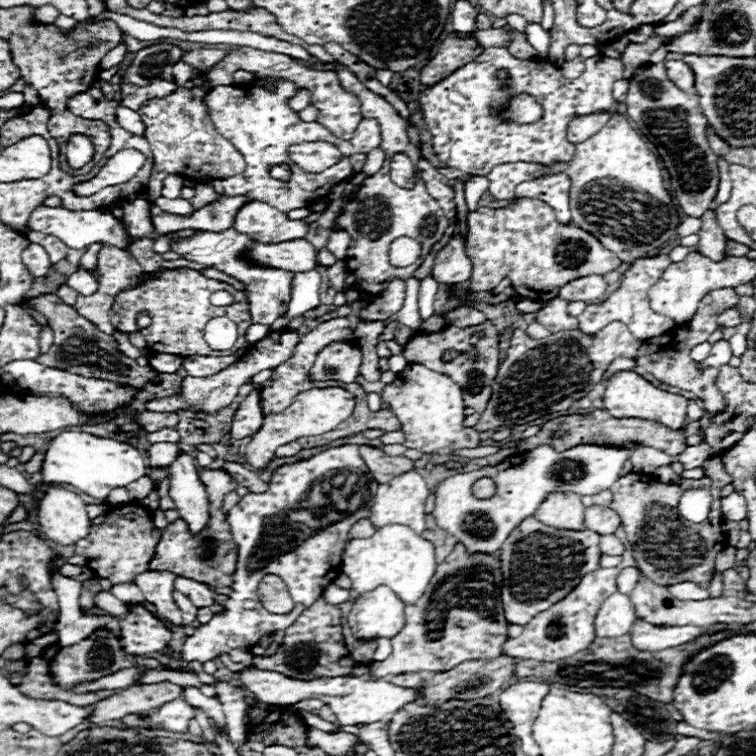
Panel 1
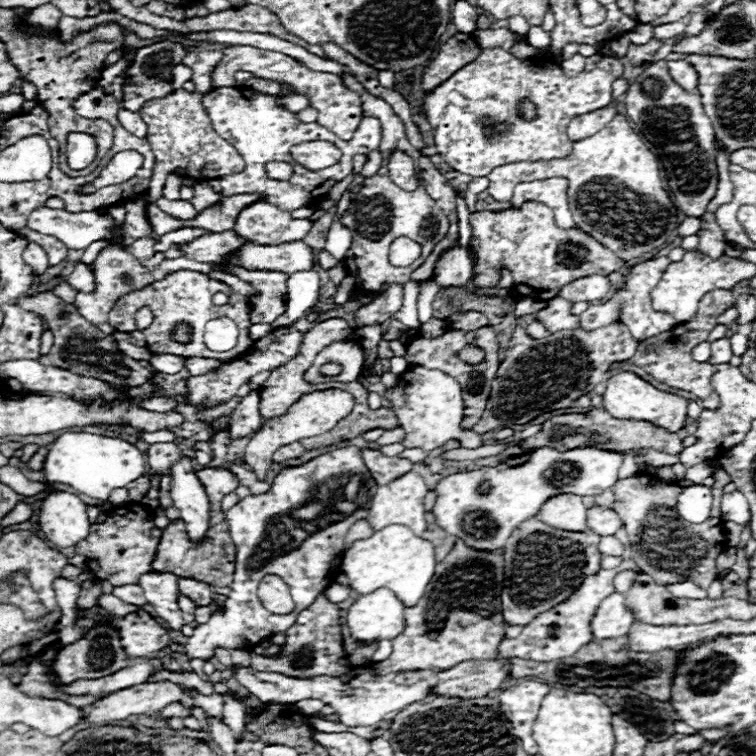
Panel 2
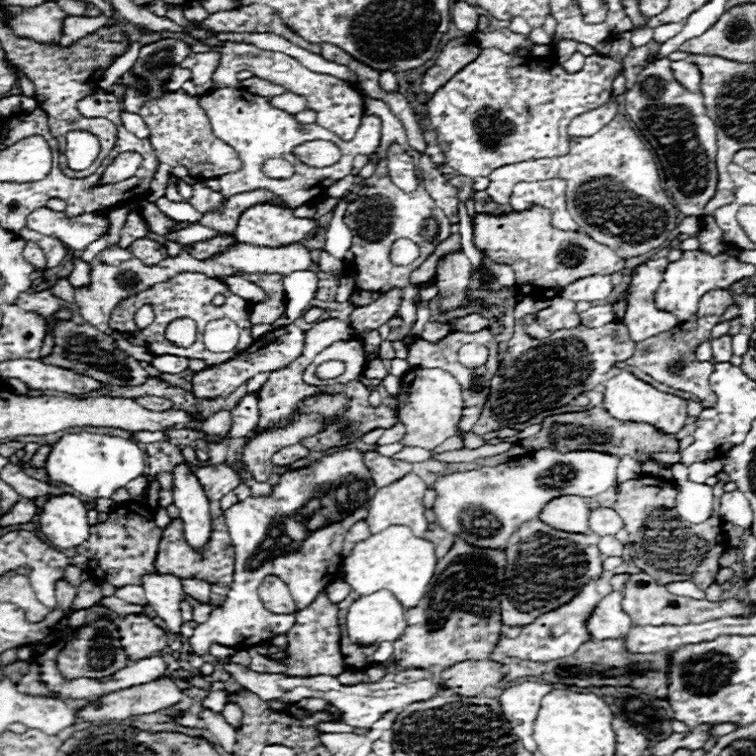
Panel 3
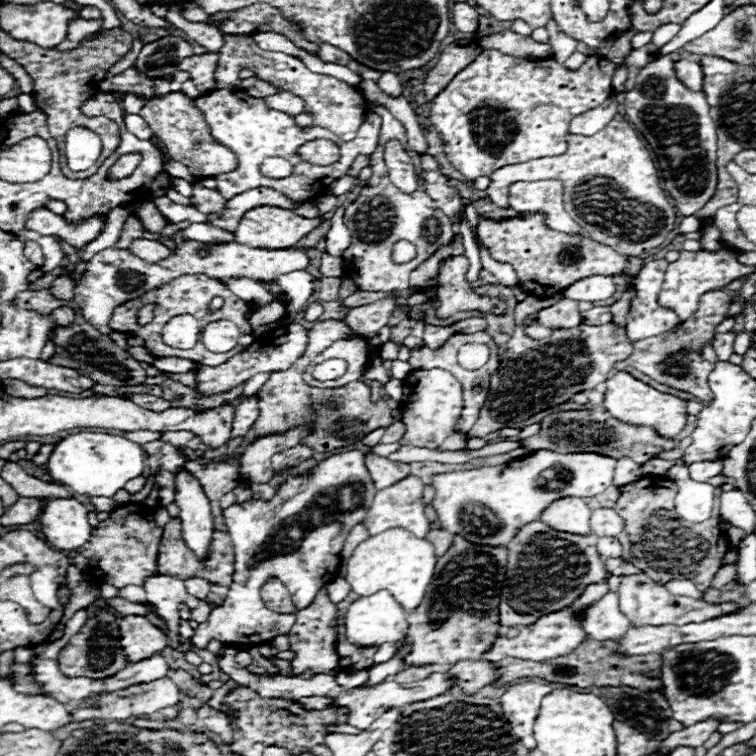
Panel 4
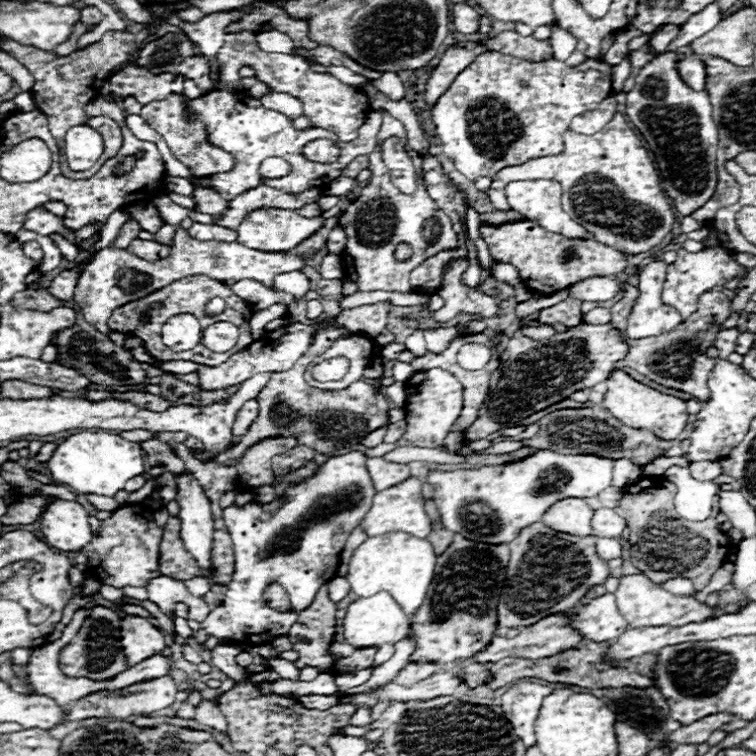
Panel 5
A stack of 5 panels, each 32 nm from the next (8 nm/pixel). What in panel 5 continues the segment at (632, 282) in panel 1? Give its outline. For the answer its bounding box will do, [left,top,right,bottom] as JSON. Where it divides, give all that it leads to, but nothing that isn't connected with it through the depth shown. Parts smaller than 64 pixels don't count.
[582,260,682,338]

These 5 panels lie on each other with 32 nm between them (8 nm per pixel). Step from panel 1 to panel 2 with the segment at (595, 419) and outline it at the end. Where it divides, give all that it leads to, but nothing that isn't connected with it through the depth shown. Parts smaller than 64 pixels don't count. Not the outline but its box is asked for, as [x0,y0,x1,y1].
[518,408,684,454]

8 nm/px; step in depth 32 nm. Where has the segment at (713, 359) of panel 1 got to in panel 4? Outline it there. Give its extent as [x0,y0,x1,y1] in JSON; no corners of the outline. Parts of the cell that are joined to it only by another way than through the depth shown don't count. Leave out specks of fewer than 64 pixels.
[712,332,734,360]

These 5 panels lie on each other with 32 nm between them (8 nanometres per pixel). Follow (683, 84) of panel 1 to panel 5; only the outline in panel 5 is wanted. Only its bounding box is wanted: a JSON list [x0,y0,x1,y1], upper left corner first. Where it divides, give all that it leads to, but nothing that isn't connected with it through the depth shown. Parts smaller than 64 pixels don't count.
[678,58,706,90]

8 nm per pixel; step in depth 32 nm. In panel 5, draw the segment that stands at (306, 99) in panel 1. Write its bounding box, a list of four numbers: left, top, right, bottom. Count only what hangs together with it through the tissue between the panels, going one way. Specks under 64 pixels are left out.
[260,92,302,120]

